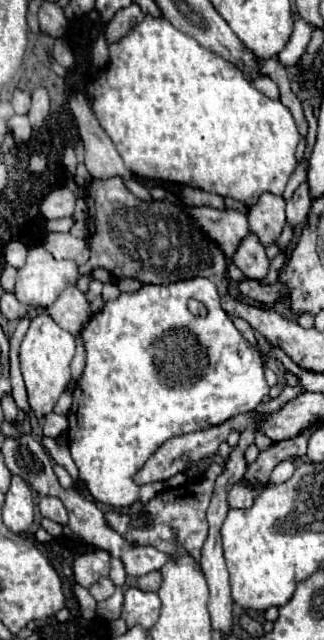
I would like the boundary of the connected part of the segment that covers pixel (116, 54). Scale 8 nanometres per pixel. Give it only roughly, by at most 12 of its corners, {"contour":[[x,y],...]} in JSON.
{"contour":[[169,20],[87,98],[125,166],[249,208],[283,194],[287,106]]}

